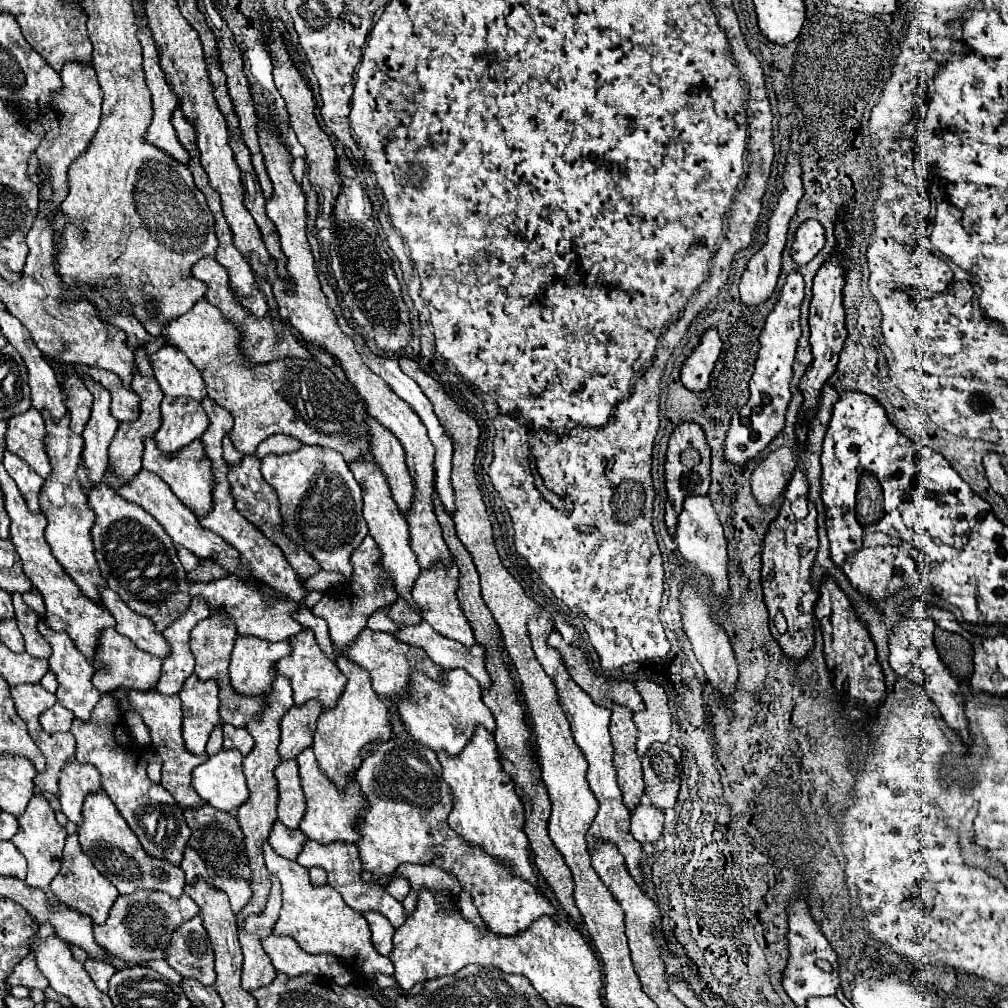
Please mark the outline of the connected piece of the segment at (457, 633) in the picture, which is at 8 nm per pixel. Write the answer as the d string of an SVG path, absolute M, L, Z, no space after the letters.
M453 563L451 569L435 567L433 571L421 571L421 575L419 575L419 579L413 587L413 597L415 597L417 605L421 607L423 621L427 621L441 635L455 639L465 647L473 647L475 635L473 635L471 623L463 615L463 609L461 609L461 603L459 603L459 597L457 597L457 589L459 589L459 569Z

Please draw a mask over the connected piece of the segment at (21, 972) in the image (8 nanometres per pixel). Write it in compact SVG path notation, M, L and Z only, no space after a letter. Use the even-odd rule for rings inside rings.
M29 953L25 959L21 959L21 963L19 963L19 965L13 969L13 973L9 975L7 983L9 983L11 987L15 987L15 985L25 985L25 987L29 987L29 989L37 987L37 989L41 989L41 991L45 991L47 985L49 985L47 979L43 977L43 973L37 969L35 959L33 959L33 953Z

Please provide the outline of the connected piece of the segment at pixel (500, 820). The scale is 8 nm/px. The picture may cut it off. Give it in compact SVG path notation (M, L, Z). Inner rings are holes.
M477 727L473 739L459 757L447 757L445 753L437 753L437 757L443 765L443 779L453 789L453 811L447 819L451 829L467 843L481 847L515 877L539 889L539 879L527 851L529 841L523 831L523 805L513 791L513 781L503 773L499 765L493 735L483 727Z

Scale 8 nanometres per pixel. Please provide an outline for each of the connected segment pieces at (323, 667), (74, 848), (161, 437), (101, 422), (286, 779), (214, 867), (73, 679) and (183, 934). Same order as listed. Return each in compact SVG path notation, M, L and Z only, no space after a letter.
M303 629L301 633L297 633L293 639L289 639L291 645L291 653L283 659L277 661L277 671L285 673L291 681L293 687L293 699L295 703L305 703L307 699L319 699L323 703L323 709L333 707L333 703L337 701L337 697L341 695L347 677L339 671L339 667L335 665L333 659L329 659L317 645L315 635L311 629Z
M73 833L73 835L67 837L65 849L63 849L63 859L61 859L61 869L59 869L57 877L51 881L49 889L55 893L55 897L61 903L67 903L69 907L73 907L73 909L89 915L95 925L103 925L107 921L109 909L115 903L115 899L119 897L119 891L115 889L115 885L95 869L93 861L81 849L77 833Z
M163 399L161 415L163 423L155 435L155 443L163 453L177 453L207 429L207 415L201 403L193 399Z
M83 375L85 387L93 393L95 401L93 401L93 409L91 409L91 419L85 425L83 431L83 439L85 439L85 451L83 451L83 461L91 471L91 479L101 481L103 473L107 469L109 463L109 443L119 427L119 421L113 419L109 405L111 405L111 395L109 391L97 383L95 379L91 379L89 375Z
M285 759L275 769L275 777L279 783L279 821L287 829L299 829L299 823L305 815L305 795L301 789L299 765L295 759Z
M205 805L201 809L187 809L185 819L191 829L189 845L201 855L201 859L205 859L207 869L209 869L209 883L213 883L213 879L221 875L221 869L229 869L233 877L241 877L245 881L251 879L251 871L249 871L251 867L245 855L245 837L235 815L217 811L211 805Z
M41 619L39 621L39 633L49 641L49 645L51 645L51 649L53 649L53 653L51 653L51 657L49 657L49 669L57 675L57 681L59 681L59 689L57 689L57 701L65 707L65 709L69 709L69 711L73 711L73 715L75 717L79 717L81 721L87 721L89 717L91 717L91 711L93 711L93 707L97 705L97 701L99 701L99 697L101 697L101 693L91 685L91 677L93 677L93 673L95 673L95 667L87 661L87 657L75 647L75 643L73 643L73 639L65 633L65 631L53 631L51 627L47 627L45 625L45 621Z
M199 915L183 923L173 933L173 941L171 947L167 947L165 957L165 961L183 977L193 977L203 985L215 983L213 949Z

